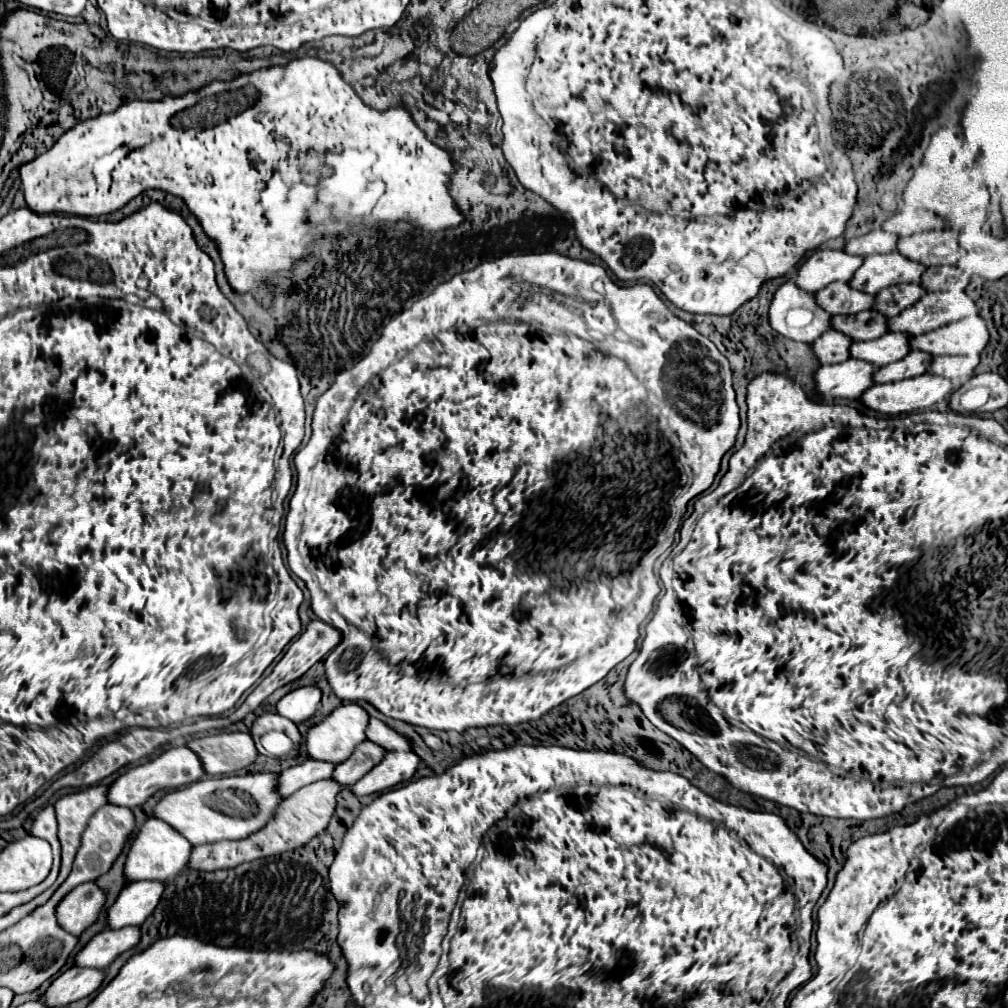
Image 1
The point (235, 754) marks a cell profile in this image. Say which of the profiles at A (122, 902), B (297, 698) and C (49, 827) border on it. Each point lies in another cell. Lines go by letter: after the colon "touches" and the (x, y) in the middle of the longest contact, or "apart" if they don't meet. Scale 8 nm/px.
A: apart
B: apart
C: apart

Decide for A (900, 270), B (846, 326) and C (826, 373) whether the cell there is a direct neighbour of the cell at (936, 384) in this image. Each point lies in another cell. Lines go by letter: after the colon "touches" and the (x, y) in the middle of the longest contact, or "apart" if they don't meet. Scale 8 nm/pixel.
A: apart
B: apart
C: touches (865, 390)

